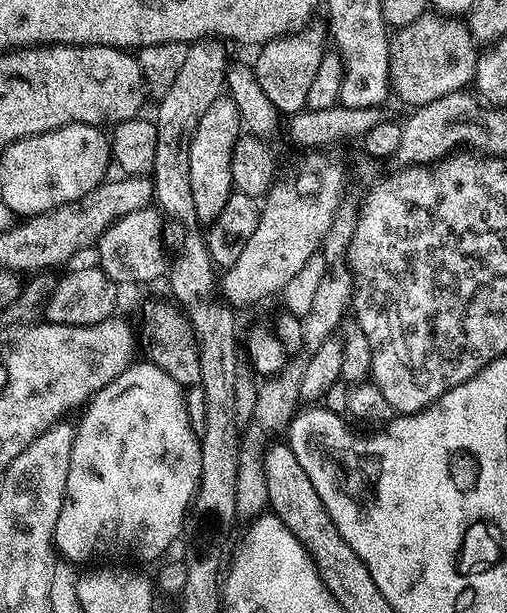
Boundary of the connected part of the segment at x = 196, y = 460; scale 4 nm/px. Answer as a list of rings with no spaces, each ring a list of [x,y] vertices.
[[[147,359],[137,360],[118,379],[114,379],[102,391],[92,396],[83,410],[84,418],[74,429],[72,450],[70,451],[70,475],[66,475],[66,495],[62,503],[62,511],[58,515],[58,527],[56,528],[56,548],[59,556],[73,557],[76,561],[88,561],[91,557],[104,557],[109,553],[109,558],[116,559],[119,553],[125,553],[128,557],[141,557],[148,561],[151,557],[163,558],[176,541],[180,528],[185,528],[186,518],[190,513],[190,506],[196,496],[196,488],[200,485],[200,472],[202,471],[202,455],[200,454],[199,436],[192,430],[190,415],[186,409],[186,389],[179,385],[162,367],[158,367],[153,361]]]

